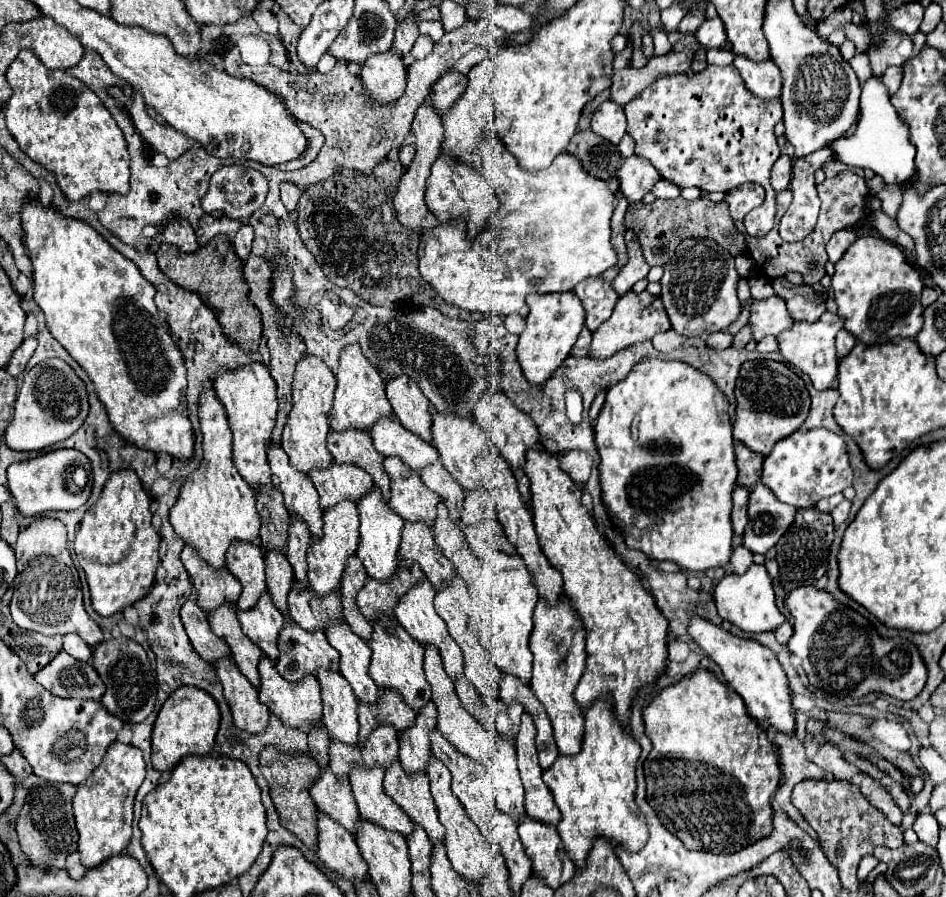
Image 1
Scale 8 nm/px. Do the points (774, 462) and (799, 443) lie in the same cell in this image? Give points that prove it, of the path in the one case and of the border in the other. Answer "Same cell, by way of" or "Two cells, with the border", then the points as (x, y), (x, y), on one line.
Same cell, by way of (778, 452), (799, 450)

